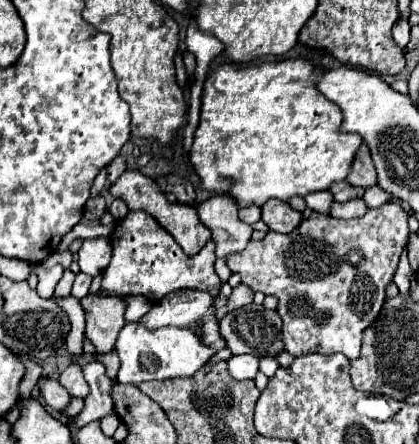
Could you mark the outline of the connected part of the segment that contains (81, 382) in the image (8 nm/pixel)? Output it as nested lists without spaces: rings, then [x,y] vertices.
[[[70,365],[60,377],[58,383],[72,395],[72,397],[86,397],[88,395],[88,383],[82,375],[82,369],[78,365]]]

